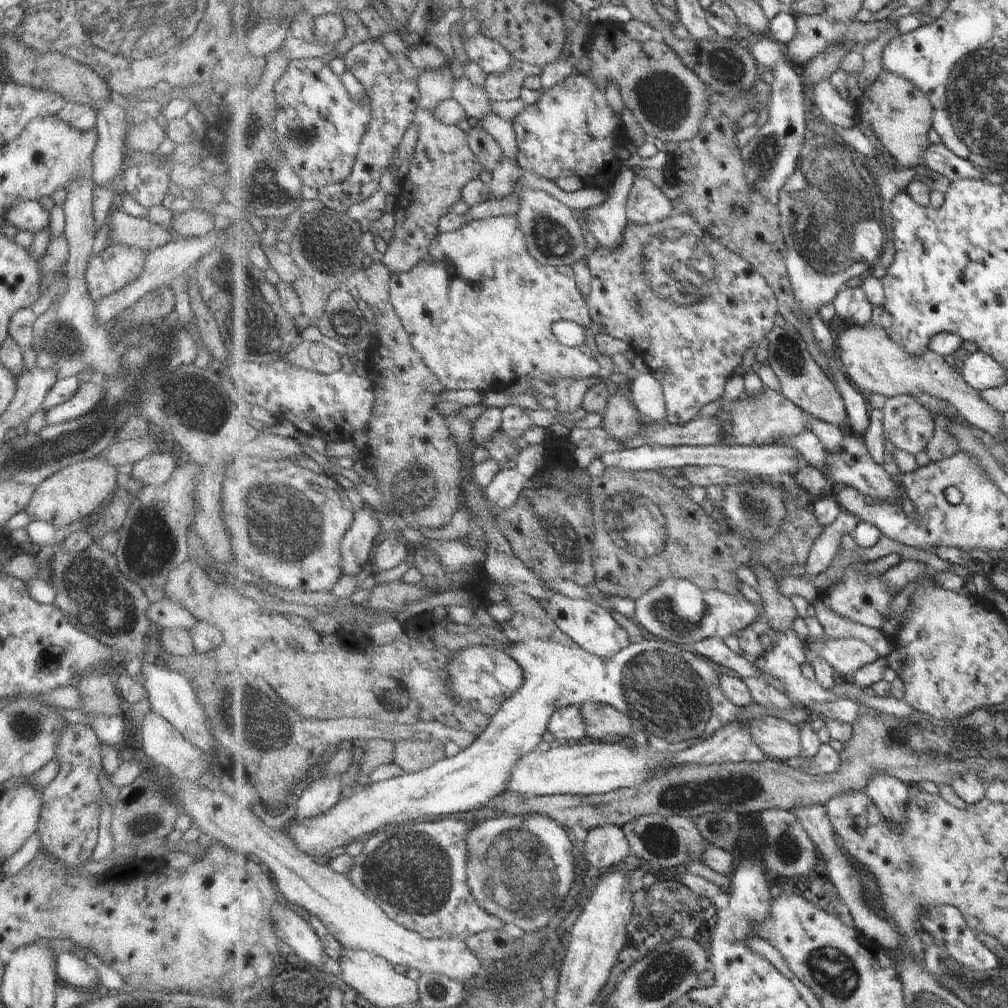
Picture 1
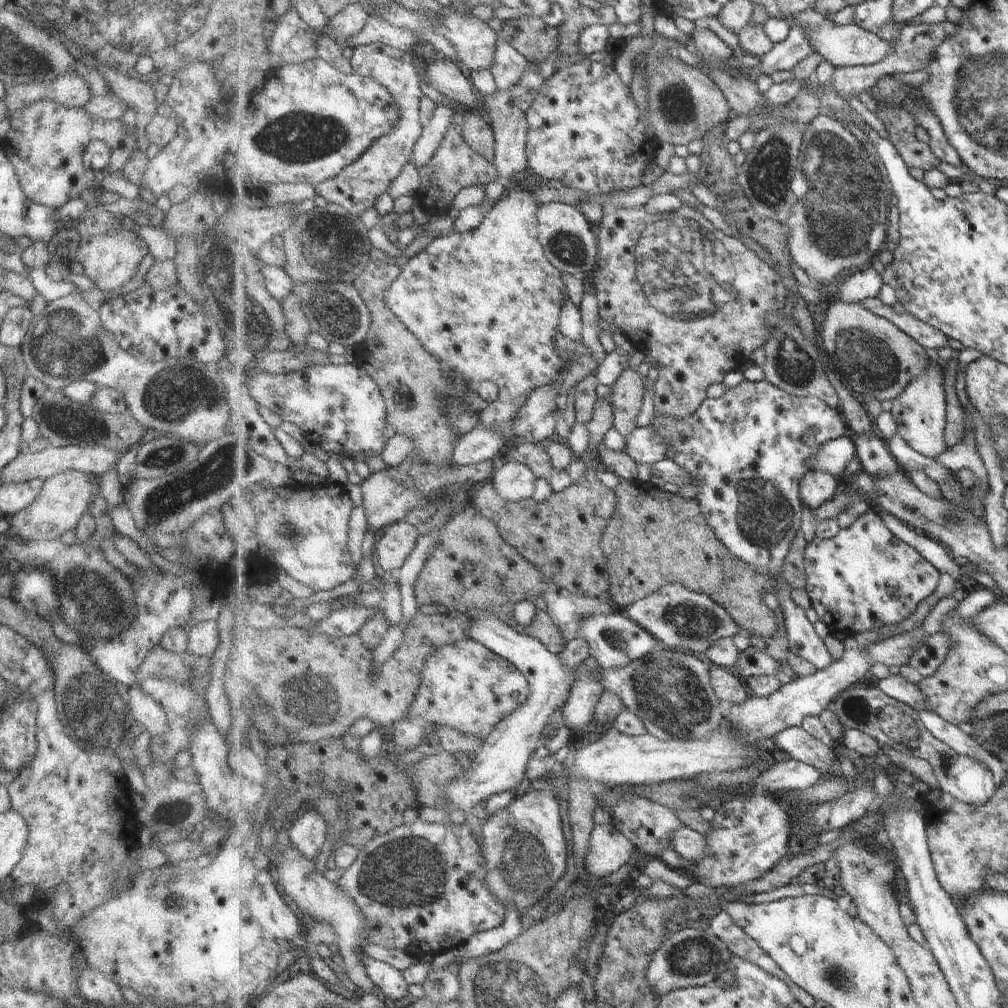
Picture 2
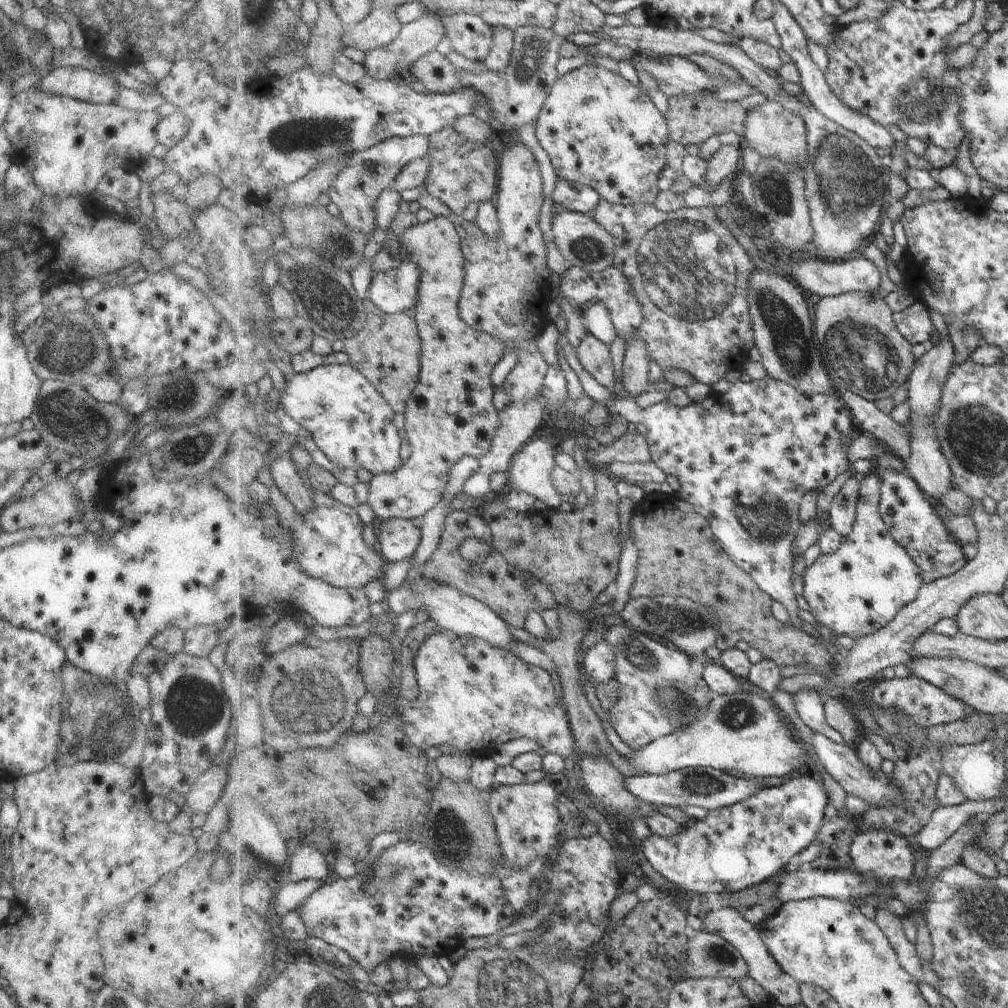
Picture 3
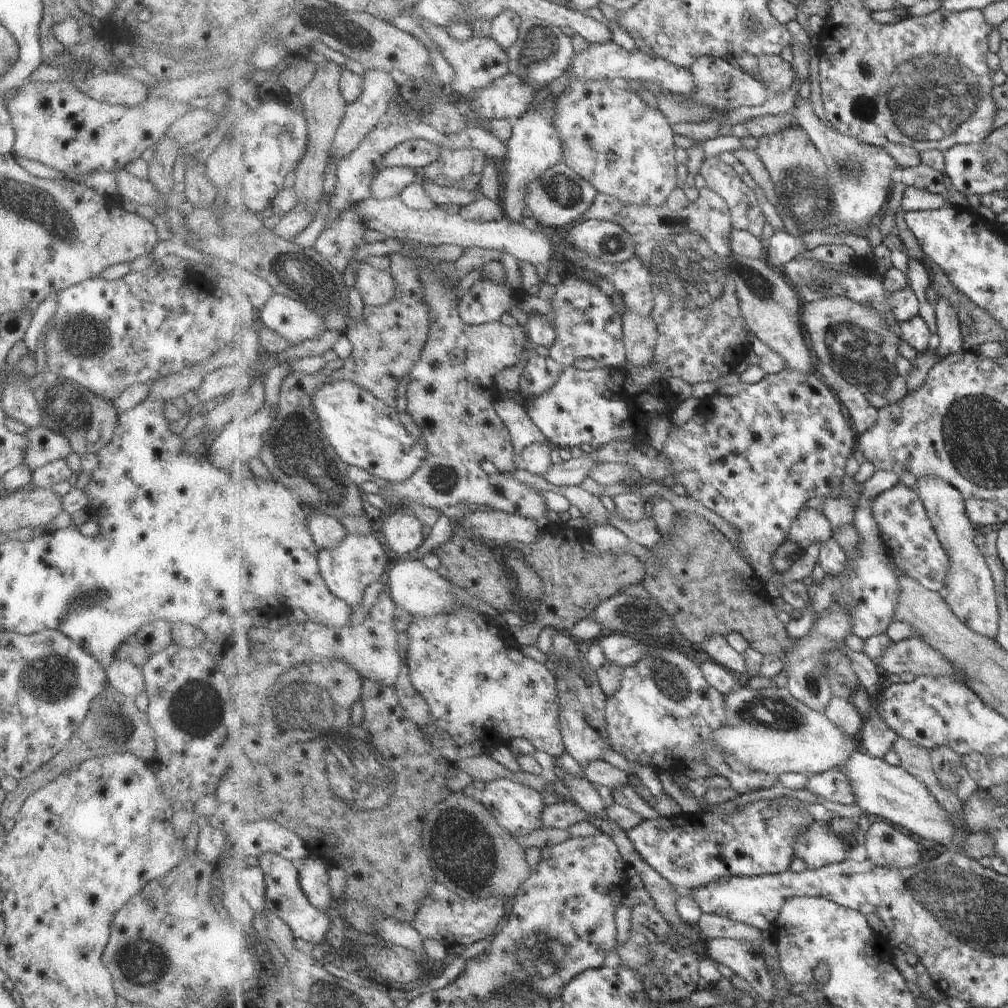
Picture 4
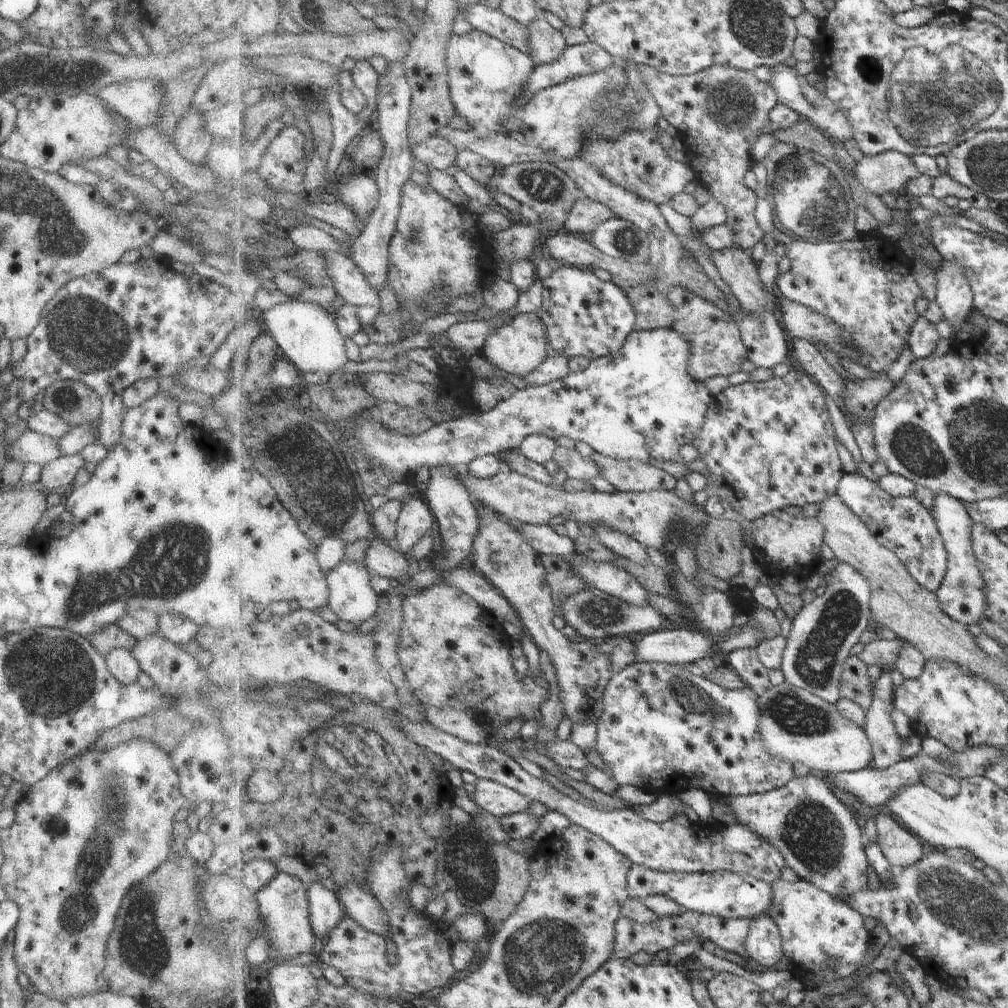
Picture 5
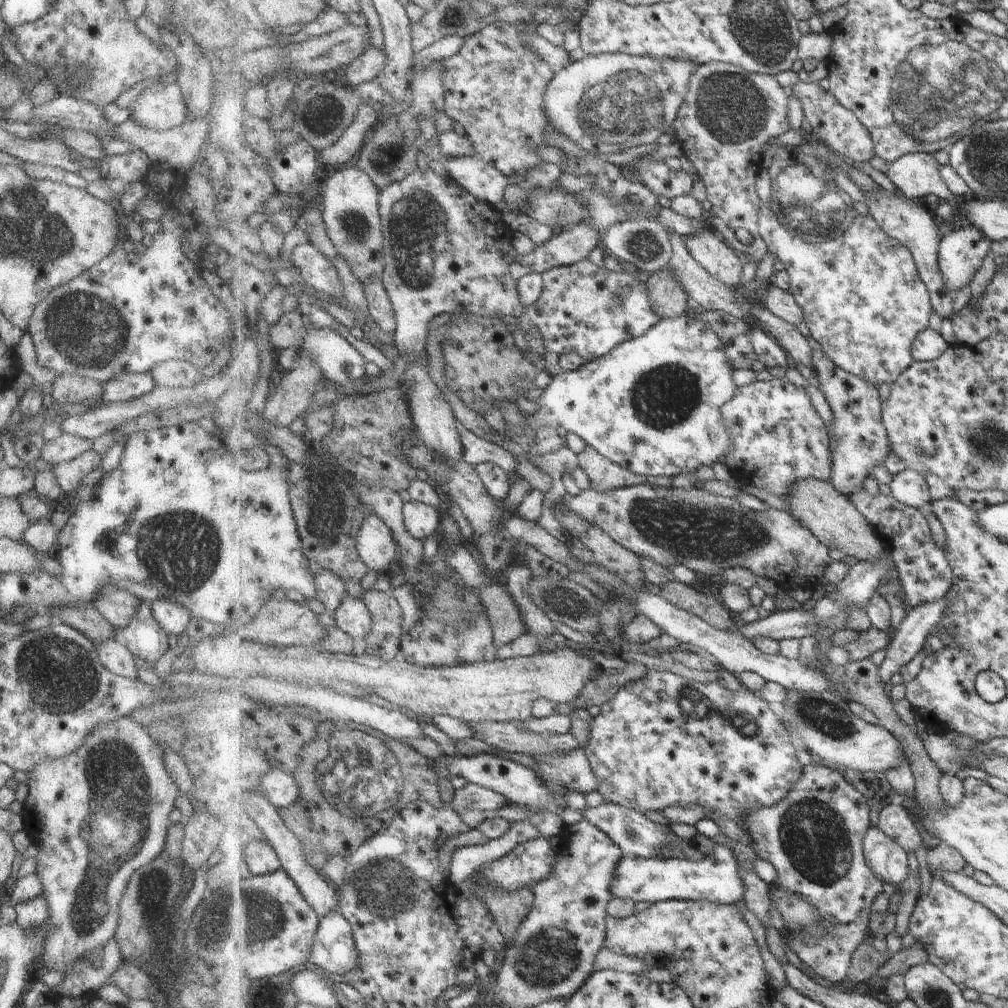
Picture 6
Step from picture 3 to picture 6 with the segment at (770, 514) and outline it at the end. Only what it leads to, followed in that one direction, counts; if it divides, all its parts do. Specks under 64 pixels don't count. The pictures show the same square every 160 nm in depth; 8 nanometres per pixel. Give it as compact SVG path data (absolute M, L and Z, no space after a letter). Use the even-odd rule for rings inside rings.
M785 376L739 387L733 400L721 407L721 412L734 440L725 467L729 469L731 477L741 480L741 484L751 483L771 495L785 498L792 491L792 486L801 479L813 477L831 480L833 454L828 428L823 424L809 395Z

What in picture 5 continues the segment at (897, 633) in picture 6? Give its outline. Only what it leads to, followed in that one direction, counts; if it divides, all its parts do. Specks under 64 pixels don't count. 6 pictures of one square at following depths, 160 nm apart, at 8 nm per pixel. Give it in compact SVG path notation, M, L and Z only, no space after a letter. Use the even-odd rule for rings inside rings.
M943 492L935 494L931 512L948 554L947 574L942 589L936 593L937 598L943 602L944 610L957 622L966 626L981 624L981 620L988 614L989 602L988 585L985 584L976 549L973 548L973 526L976 522L969 516L968 509L961 500ZM883 670L882 676L875 682L872 708L866 712L865 732L872 741L872 766L890 768L903 761L903 738L899 736L891 718L891 710L896 710L893 700L896 688L889 676L890 670Z

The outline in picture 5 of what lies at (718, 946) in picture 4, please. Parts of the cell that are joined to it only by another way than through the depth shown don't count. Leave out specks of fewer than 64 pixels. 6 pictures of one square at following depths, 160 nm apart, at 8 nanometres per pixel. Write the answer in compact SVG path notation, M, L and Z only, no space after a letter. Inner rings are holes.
M770 915L759 916L751 922L748 940L745 940L746 958L757 963L760 969L769 970L783 960L782 936L778 925Z

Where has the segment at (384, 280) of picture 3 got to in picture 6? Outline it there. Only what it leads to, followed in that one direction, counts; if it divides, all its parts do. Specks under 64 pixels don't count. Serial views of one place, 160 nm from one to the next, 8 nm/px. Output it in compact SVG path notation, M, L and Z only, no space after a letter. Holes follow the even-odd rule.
M309 242L299 244L291 250L290 258L301 270L303 278L321 294L327 297L344 296L337 267L329 256L321 252L321 248Z

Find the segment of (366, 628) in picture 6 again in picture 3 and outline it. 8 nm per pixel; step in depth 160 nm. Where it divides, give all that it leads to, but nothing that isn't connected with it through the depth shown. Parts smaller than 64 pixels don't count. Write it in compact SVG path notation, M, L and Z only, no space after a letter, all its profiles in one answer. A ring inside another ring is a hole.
M336 502L334 507L318 506L306 515L297 515L295 520L291 532L296 538L298 563L305 572L344 590L363 588L375 579L382 580L388 562L365 542L363 520L354 507Z

